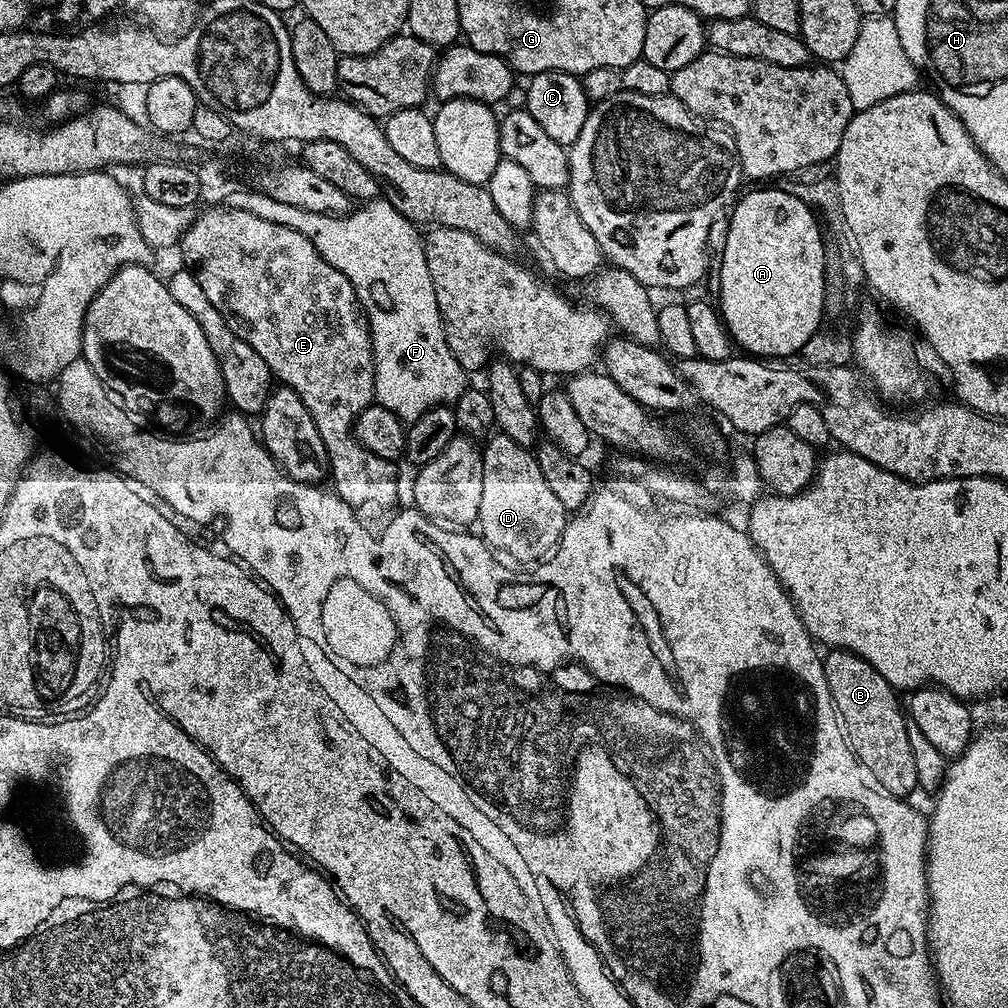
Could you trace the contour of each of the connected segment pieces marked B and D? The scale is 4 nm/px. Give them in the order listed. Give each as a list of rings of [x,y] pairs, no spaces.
[[[829,649],[822,659],[832,704],[854,757],[881,791],[897,799],[905,799],[919,785],[906,734],[907,717],[901,703],[900,706],[898,704],[895,689],[865,659],[850,650]]]
[[[495,435],[482,448],[484,469],[478,532],[488,547],[497,553],[505,552],[506,555],[531,565],[555,552],[570,516],[562,502],[558,502],[554,490],[550,490],[550,482],[546,482],[533,449],[519,444],[509,436]]]

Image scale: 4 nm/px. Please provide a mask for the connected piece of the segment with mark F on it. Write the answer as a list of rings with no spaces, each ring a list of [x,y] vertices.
[[[381,199],[379,204],[380,208],[372,208],[376,206],[361,207],[364,209],[360,213],[357,211],[347,218],[321,216],[318,212],[301,212],[296,210],[291,213],[293,216],[285,215],[282,223],[294,230],[298,230],[302,234],[306,234],[306,238],[310,238],[314,242],[318,254],[322,254],[322,258],[326,258],[326,262],[330,262],[330,266],[334,266],[336,270],[342,270],[342,274],[346,274],[346,278],[350,278],[350,286],[354,286],[357,301],[362,302],[363,311],[366,313],[366,322],[372,334],[372,353],[376,363],[376,377],[374,378],[375,403],[382,405],[386,410],[396,408],[396,416],[399,420],[411,422],[418,419],[427,408],[443,402],[455,401],[457,396],[462,395],[466,387],[466,381],[464,381],[466,373],[463,366],[456,361],[450,346],[444,340],[444,319],[440,317],[440,311],[438,310],[438,298],[434,294],[434,282],[430,282],[430,266],[426,266],[426,254],[424,253],[420,256],[420,253],[424,251],[424,241],[421,233],[416,233],[417,225],[409,220],[407,216],[403,216],[393,206],[391,199]]]

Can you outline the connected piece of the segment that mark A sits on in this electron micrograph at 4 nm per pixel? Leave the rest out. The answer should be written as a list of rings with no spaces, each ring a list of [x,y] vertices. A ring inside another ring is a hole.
[[[779,186],[764,188],[761,192],[748,192],[735,201],[731,209],[732,221],[728,224],[728,233],[724,236],[724,253],[720,256],[720,300],[718,311],[724,317],[724,325],[728,328],[728,335],[737,345],[745,348],[745,353],[756,358],[772,358],[768,356],[788,356],[791,352],[799,353],[813,335],[820,329],[824,320],[824,233],[822,225],[813,209],[806,202],[794,198],[783,192]]]

